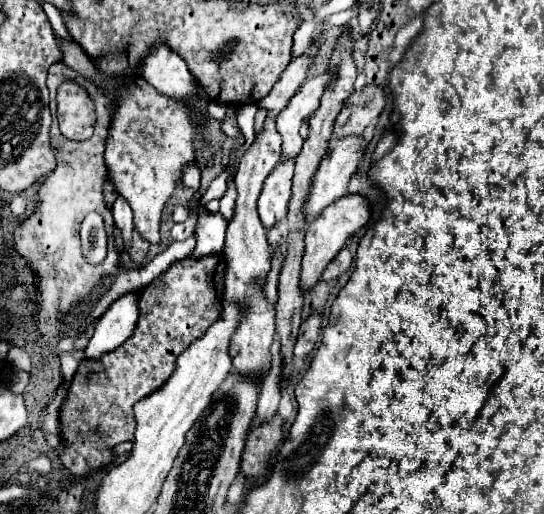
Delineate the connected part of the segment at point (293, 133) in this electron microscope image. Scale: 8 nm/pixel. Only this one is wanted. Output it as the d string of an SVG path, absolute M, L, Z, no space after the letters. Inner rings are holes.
M327 70L317 78L309 78L301 90L291 98L289 106L279 114L277 118L277 130L283 136L283 152L285 156L297 156L301 152L303 146L303 138L299 134L301 122L313 114L319 108L319 100L323 96L325 86L329 84L329 80L333 78L335 70Z

